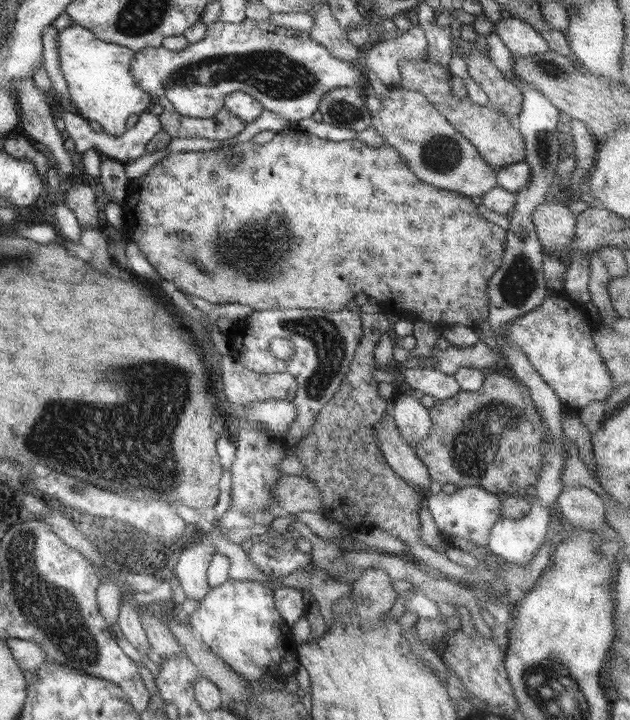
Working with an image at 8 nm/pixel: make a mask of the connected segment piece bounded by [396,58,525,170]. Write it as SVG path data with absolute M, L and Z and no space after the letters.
M428 58L412 59L400 60L399 69L400 80L396 85L404 90L415 90L426 97L437 111L479 150L482 158L490 166L498 170L500 167L524 161L524 139L515 122L491 105L478 105L469 97L460 100L454 96L449 72L443 66L433 63Z

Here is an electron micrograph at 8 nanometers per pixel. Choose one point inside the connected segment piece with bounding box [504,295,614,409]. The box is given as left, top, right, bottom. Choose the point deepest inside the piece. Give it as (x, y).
(558, 336)

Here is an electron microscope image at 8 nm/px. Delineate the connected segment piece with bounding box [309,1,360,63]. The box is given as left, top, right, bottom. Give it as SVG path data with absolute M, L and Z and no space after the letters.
M319 2L310 14L315 18L315 25L310 30L309 35L318 44L325 46L330 54L338 57L340 60L358 60L360 50L354 46L345 33L347 28L342 28L336 21L336 18L330 11L327 2Z

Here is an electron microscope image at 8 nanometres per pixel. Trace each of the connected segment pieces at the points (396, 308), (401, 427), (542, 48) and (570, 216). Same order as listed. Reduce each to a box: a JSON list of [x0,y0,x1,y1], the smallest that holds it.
[[121,128,507,332],[393,395,433,448],[493,15,549,56],[531,200,577,255]]

